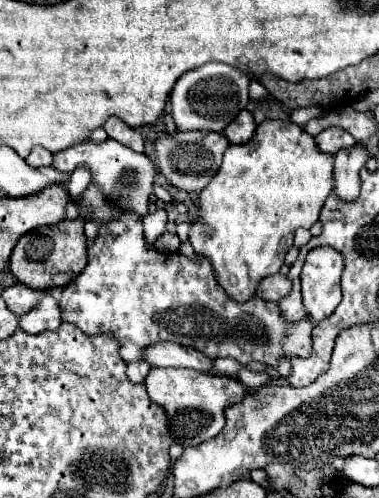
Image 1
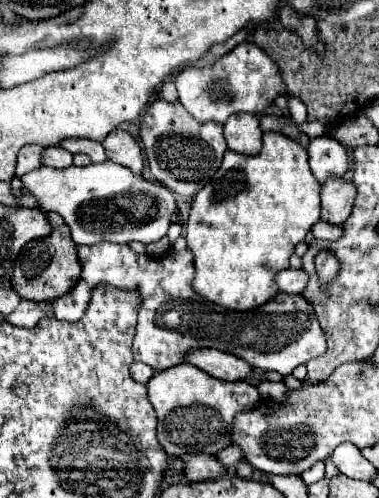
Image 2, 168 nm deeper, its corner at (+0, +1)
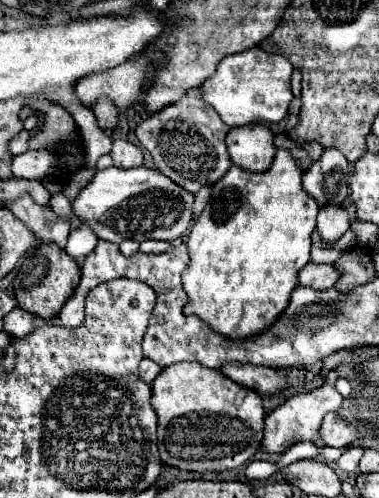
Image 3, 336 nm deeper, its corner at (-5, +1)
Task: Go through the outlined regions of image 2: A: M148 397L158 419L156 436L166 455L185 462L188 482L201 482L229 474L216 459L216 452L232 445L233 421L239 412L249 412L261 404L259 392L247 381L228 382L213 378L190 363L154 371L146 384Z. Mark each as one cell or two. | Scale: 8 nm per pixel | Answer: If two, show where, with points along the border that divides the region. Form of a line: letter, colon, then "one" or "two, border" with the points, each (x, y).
A: two, border (214, 454), (207, 451), (179, 456)

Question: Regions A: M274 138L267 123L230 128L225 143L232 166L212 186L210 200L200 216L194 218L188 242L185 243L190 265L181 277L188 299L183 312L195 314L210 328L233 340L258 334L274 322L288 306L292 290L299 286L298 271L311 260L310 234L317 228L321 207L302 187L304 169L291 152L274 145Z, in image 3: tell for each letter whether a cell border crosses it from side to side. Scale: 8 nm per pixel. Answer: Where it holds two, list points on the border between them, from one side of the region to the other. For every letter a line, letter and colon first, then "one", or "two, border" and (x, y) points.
A: two, border (276, 147), (271, 162), (263, 171), (249, 171), (233, 163)

